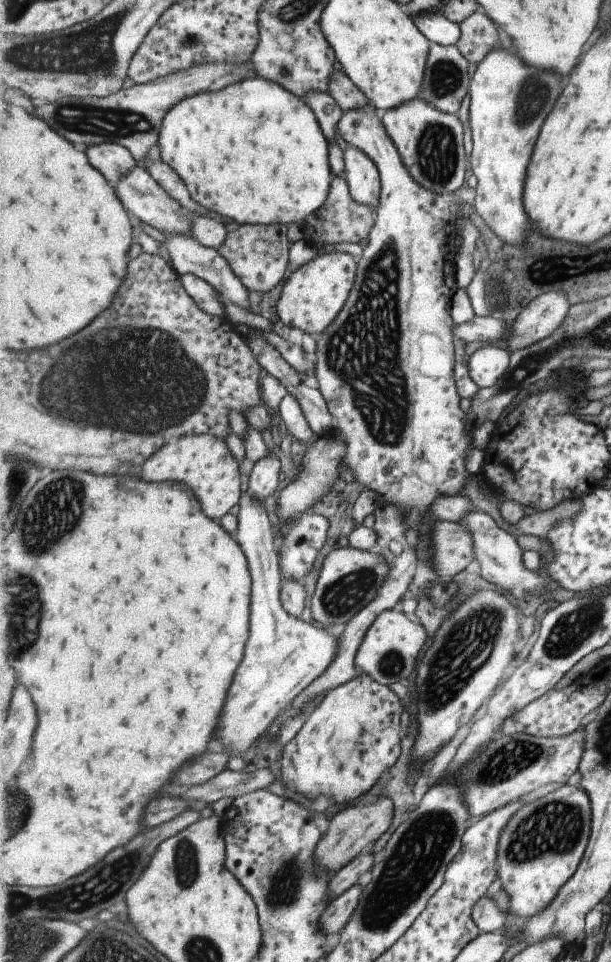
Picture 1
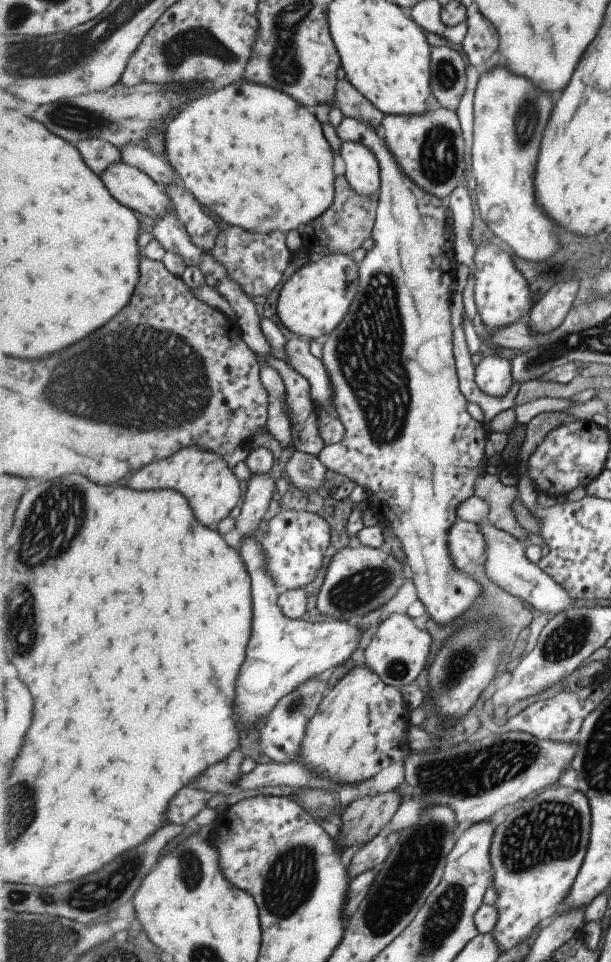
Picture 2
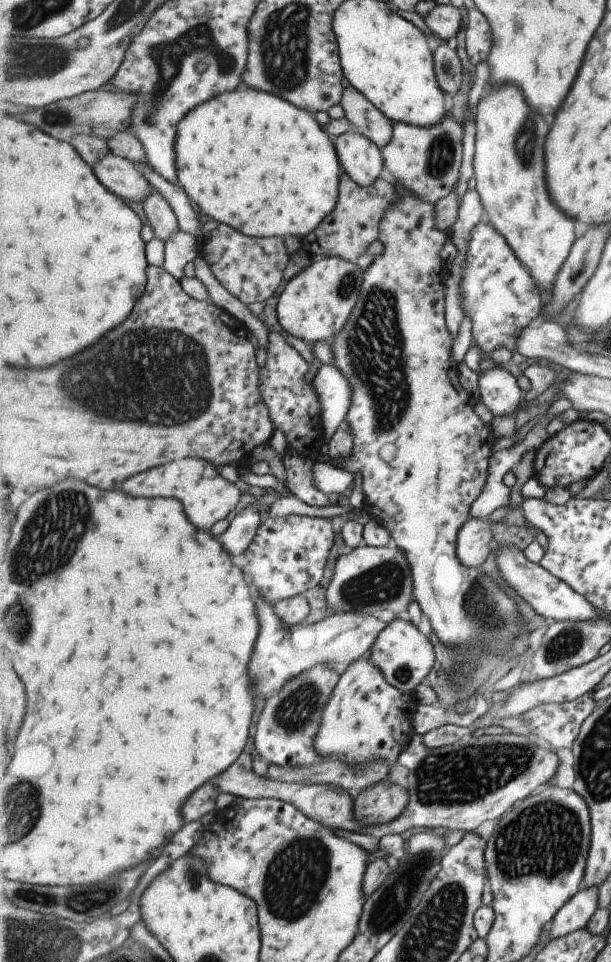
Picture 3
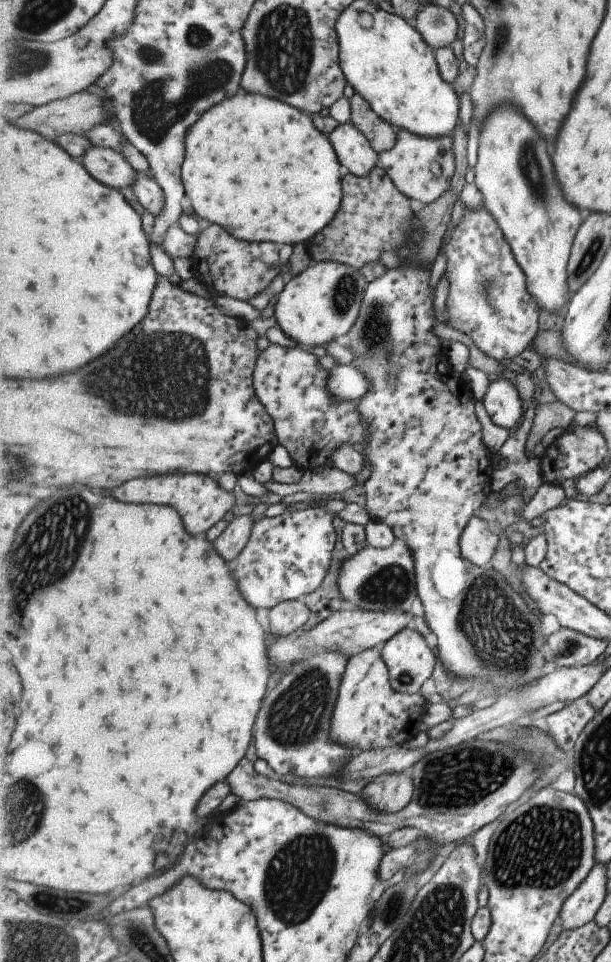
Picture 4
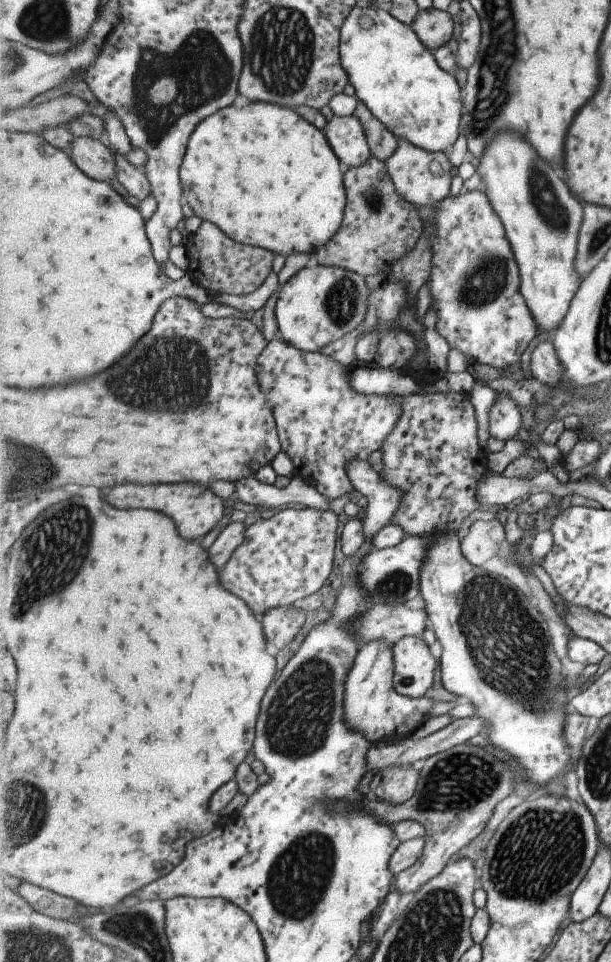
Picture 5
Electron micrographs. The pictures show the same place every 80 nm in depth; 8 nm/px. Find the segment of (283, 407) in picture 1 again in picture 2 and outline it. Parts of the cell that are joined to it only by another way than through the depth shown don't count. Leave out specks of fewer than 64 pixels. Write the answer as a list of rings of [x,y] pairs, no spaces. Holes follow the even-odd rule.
[[[264,356],[263,360],[279,370],[286,390],[289,392],[287,406],[291,416],[290,426],[293,432],[294,448],[319,457],[326,445],[319,430],[316,408],[312,400],[311,382],[275,356],[267,356],[267,358]]]

